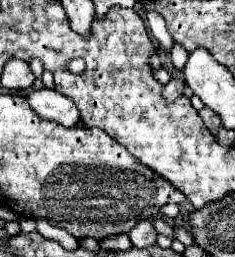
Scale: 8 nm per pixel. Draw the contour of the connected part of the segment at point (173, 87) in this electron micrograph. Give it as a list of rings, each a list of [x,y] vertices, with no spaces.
[[[180,77],[180,79],[172,79],[172,81],[164,87],[164,99],[176,99],[176,97],[180,97],[186,87],[188,87],[188,85],[184,85],[184,79],[182,79],[182,77]]]

